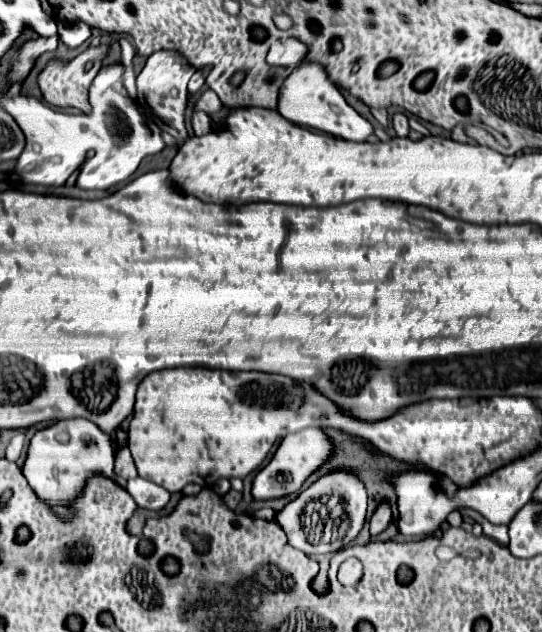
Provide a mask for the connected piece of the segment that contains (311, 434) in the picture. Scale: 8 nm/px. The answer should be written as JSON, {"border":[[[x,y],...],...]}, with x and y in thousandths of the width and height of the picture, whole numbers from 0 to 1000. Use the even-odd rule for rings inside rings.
{"border":[[[565,677],[546,687],[531,687],[513,712],[506,715],[502,728],[469,753],[465,763],[465,785],[472,791],[498,791],[498,788],[520,788],[528,782],[550,778],[557,763],[590,737],[598,734],[613,718],[613,699],[590,677]]]}

